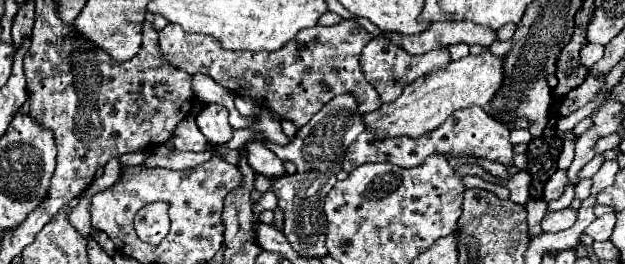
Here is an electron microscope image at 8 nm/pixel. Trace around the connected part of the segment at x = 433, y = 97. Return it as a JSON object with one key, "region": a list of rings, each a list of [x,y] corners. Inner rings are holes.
{"region":[[[487,51],[479,57],[467,55],[459,61],[447,63],[447,67],[441,67],[439,71],[429,71],[425,77],[419,77],[417,81],[413,81],[403,89],[397,101],[381,105],[379,111],[363,115],[363,123],[367,131],[371,131],[379,139],[383,135],[391,137],[407,135],[415,139],[439,127],[449,115],[453,115],[459,109],[467,109],[473,105],[487,107],[487,103],[493,99],[495,91],[499,89],[501,81],[503,81],[503,63],[499,57]]]}

